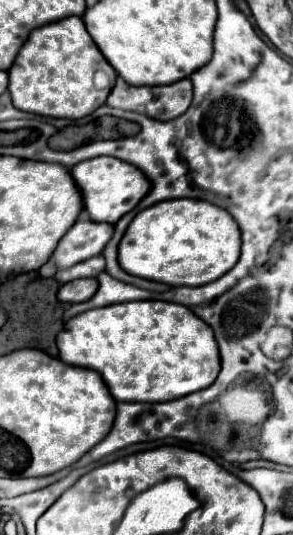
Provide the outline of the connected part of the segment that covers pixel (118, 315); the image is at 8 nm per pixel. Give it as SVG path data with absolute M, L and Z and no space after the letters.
M129 301L71 317L57 333L59 359L97 371L117 401L159 403L205 389L219 375L213 329L187 307L167 301Z

